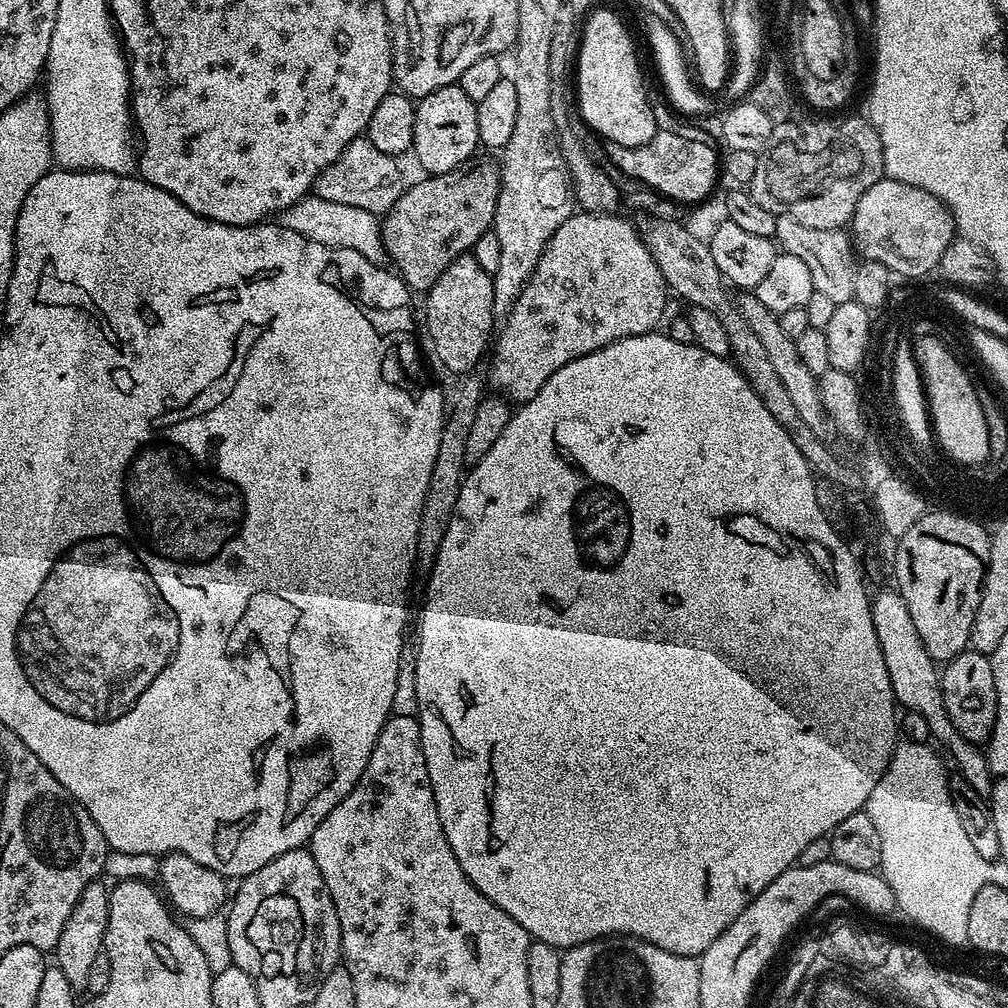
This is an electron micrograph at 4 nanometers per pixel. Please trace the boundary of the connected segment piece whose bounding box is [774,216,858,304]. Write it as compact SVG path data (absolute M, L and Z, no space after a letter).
M778 216L774 240L780 252L789 252L794 254L794 258L802 258L804 265L810 269L814 292L829 296L835 304L852 299L858 253L852 247L851 235L844 228L814 230L814 226L805 226L793 216Z

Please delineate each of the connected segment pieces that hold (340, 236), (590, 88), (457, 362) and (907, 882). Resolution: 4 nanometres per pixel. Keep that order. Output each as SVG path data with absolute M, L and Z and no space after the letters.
M309 194L303 200L296 200L285 212L279 213L278 222L286 230L294 230L294 234L302 234L302 238L310 238L310 242L322 242L322 246L354 250L362 254L370 262L383 265L386 260L384 239L382 238L381 217L370 214L370 210L358 210L358 206L345 206L342 202L326 202L326 198L318 198Z
M597 7L584 24L584 34L579 37L579 59L576 61L575 89L578 93L579 112L591 131L605 136L608 144L642 146L654 138L657 126L648 101L649 89L644 88L644 76L640 73L640 60L636 57L636 44L628 28L608 8Z
M472 254L459 256L442 270L438 282L428 289L426 299L424 324L428 327L428 336L441 366L448 372L471 373L475 369L472 367L483 356L485 359L494 332L492 274L482 270Z
M909 738L897 743L888 769L882 774L882 778L878 778L878 786L870 790L866 810L882 841L879 871L890 890L894 890L897 909L901 913L904 911L918 927L925 928L930 935L937 936L948 944L964 946L968 944L966 922L970 918L974 894L978 894L982 886L997 883L1001 879L1001 865L982 858L982 854L977 854L974 846L966 842L966 833L962 831L962 822L958 819L958 810L954 808L952 801L950 776L944 773L945 757L935 756L931 747L933 748L931 743Z

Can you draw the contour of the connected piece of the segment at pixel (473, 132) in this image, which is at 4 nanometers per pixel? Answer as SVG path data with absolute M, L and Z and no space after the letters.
M459 83L447 84L419 97L410 152L411 155L416 155L416 160L425 168L425 173L441 176L457 171L473 159L472 151L480 144L476 106L474 101L466 98L466 94L462 94Z

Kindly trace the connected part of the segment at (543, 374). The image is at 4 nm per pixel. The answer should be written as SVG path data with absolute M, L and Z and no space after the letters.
M577 211L570 218L566 218L566 222L562 222L562 226L558 226L558 230L554 230L554 234L550 238L550 242L544 247L542 258L538 262L534 276L530 277L526 282L526 286L520 291L520 297L514 302L514 306L503 317L501 326L494 336L494 347L490 352L490 360L492 356L492 365L486 371L486 380L489 385L492 384L499 395L507 398L512 402L523 402L534 398L534 394L538 394L538 390L542 390L544 383L550 379L558 370L562 370L562 366L566 366L570 362L574 362L578 358L582 358L586 354L590 354L594 350L604 348L607 344L613 344L616 340L622 338L630 338L631 336L641 336L647 332L653 331L657 327L656 323L664 316L664 307L670 299L670 291L667 282L662 276L662 271L658 268L658 264L651 256L650 250L644 244L641 236L641 229L630 221L623 220L620 214L601 214L599 212Z

